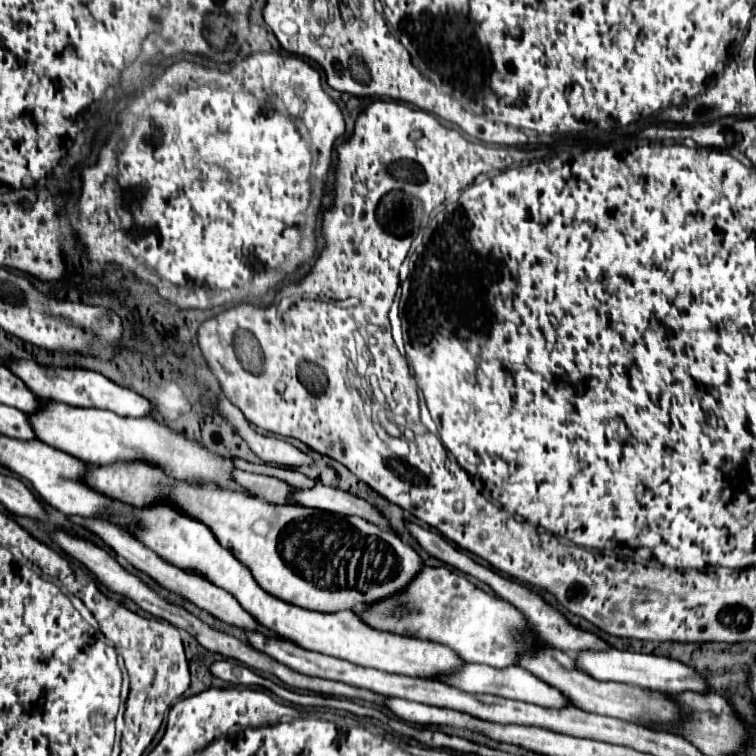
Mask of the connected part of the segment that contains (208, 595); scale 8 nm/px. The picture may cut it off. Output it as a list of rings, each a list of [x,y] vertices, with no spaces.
[[[70,516],[70,520],[74,522],[74,524],[78,524],[78,526],[82,526],[82,528],[86,528],[86,530],[90,530],[92,534],[96,534],[98,538],[102,538],[104,540],[104,544],[108,544],[118,556],[122,556],[130,566],[134,566],[138,572],[144,572],[144,574],[148,574],[154,582],[158,582],[162,588],[166,588],[166,590],[170,590],[170,592],[176,592],[176,594],[180,594],[182,598],[186,598],[188,602],[192,602],[192,604],[196,604],[198,608],[202,608],[202,610],[206,610],[208,614],[212,614],[214,618],[218,618],[218,620],[222,620],[222,622],[226,622],[226,624],[230,624],[230,626],[236,626],[236,628],[242,628],[242,630],[256,630],[256,632],[260,632],[260,634],[266,634],[266,636],[270,636],[270,638],[276,638],[278,634],[274,632],[274,630],[268,630],[266,626],[262,626],[262,624],[258,624],[256,620],[254,620],[254,616],[252,614],[248,614],[240,604],[238,604],[238,600],[230,594],[230,592],[226,592],[226,590],[222,590],[222,588],[218,588],[218,586],[214,586],[212,582],[208,582],[208,580],[202,580],[200,576],[190,576],[190,574],[186,574],[186,572],[182,572],[180,568],[176,568],[176,566],[172,566],[170,562],[166,562],[166,560],[162,560],[160,556],[156,556],[150,548],[146,548],[146,546],[142,546],[142,542],[138,542],[138,538],[134,538],[130,532],[126,532],[124,528],[120,528],[120,526],[114,526],[112,522],[108,522],[108,520],[102,520],[102,518],[82,518],[82,516]]]

